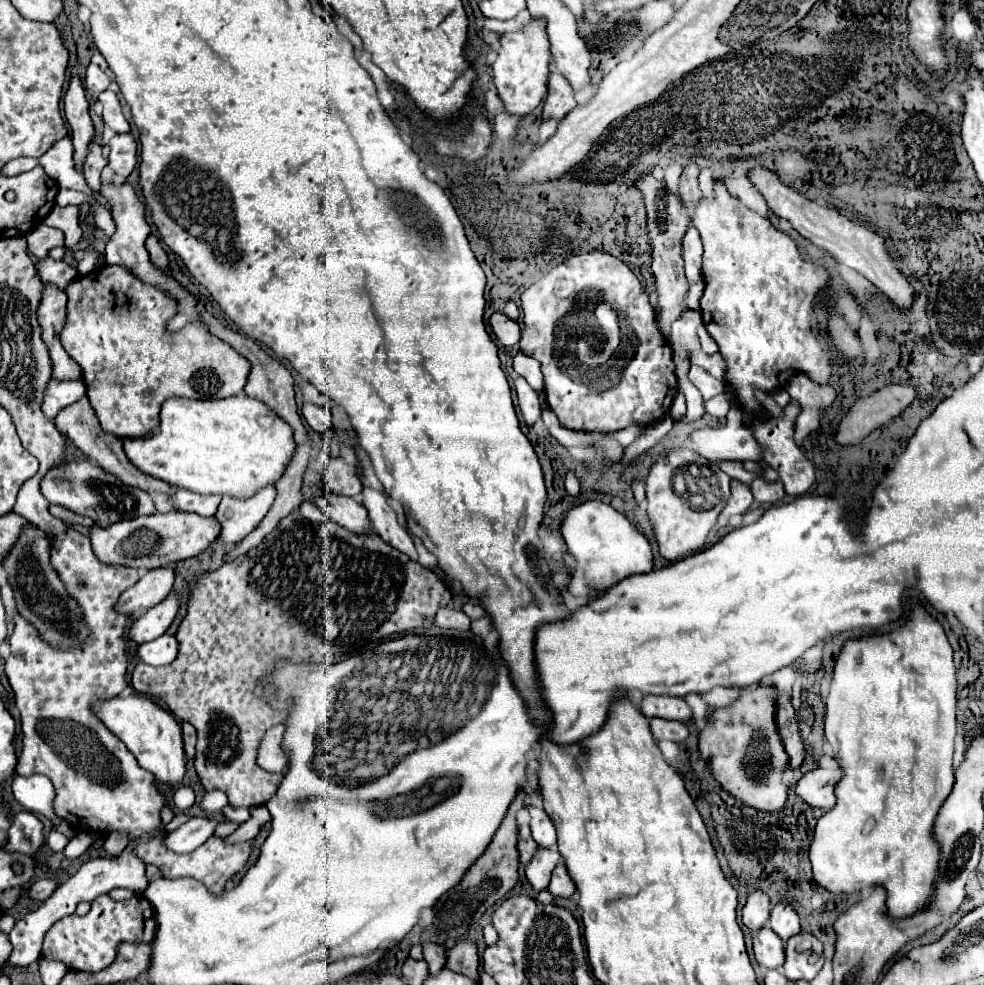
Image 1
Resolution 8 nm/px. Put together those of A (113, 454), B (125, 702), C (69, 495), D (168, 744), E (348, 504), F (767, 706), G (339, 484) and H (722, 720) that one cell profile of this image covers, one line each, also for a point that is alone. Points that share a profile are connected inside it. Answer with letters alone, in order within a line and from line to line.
A
B D
C
E
F H
G

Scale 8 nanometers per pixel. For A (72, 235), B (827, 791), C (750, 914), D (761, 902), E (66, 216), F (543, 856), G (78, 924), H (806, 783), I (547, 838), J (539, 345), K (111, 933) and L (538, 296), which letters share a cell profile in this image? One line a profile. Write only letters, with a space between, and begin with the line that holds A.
A E
B H
C D
F
G K
I
J L

